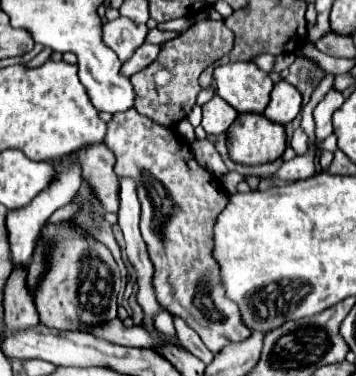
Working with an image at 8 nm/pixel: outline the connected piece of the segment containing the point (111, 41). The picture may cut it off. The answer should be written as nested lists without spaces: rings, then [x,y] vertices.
[[[118,17],[102,27],[102,39],[106,47],[116,51],[122,63],[134,55],[136,47],[140,47],[146,41],[146,35],[148,35],[148,27],[138,25],[128,17]]]

